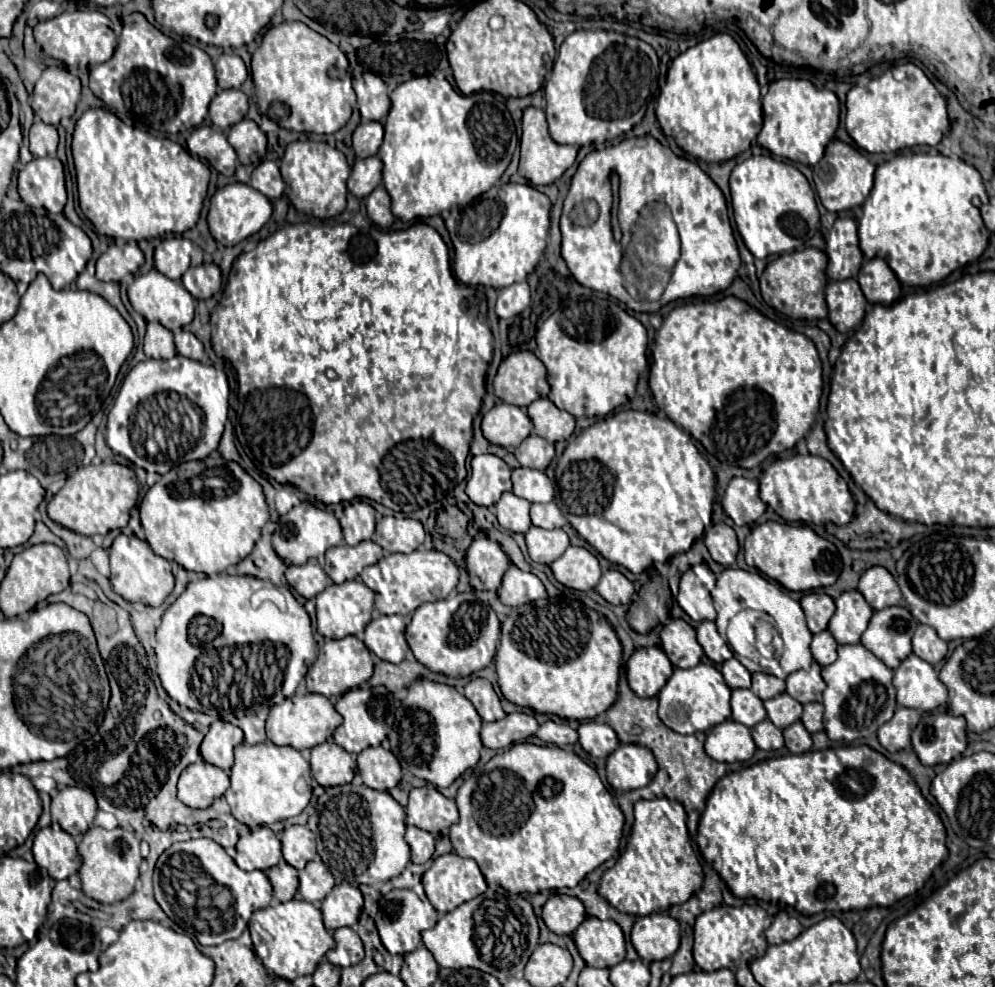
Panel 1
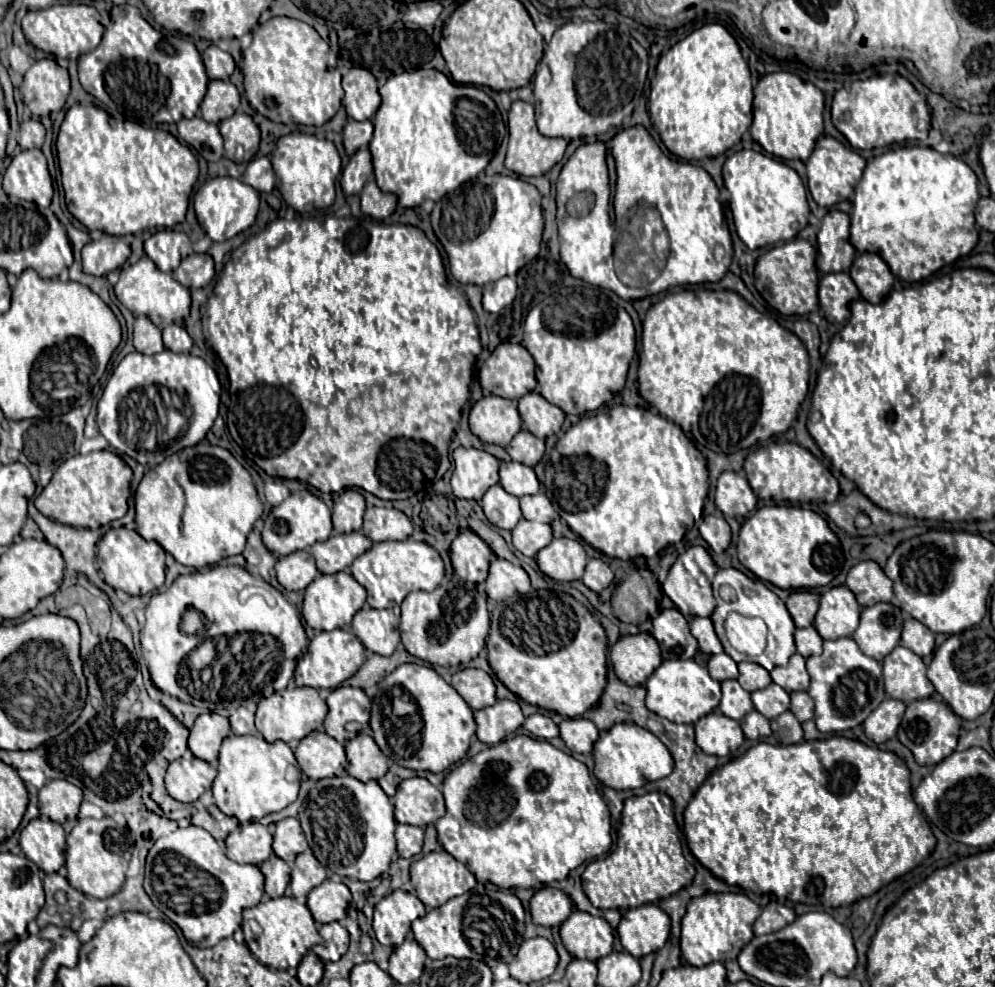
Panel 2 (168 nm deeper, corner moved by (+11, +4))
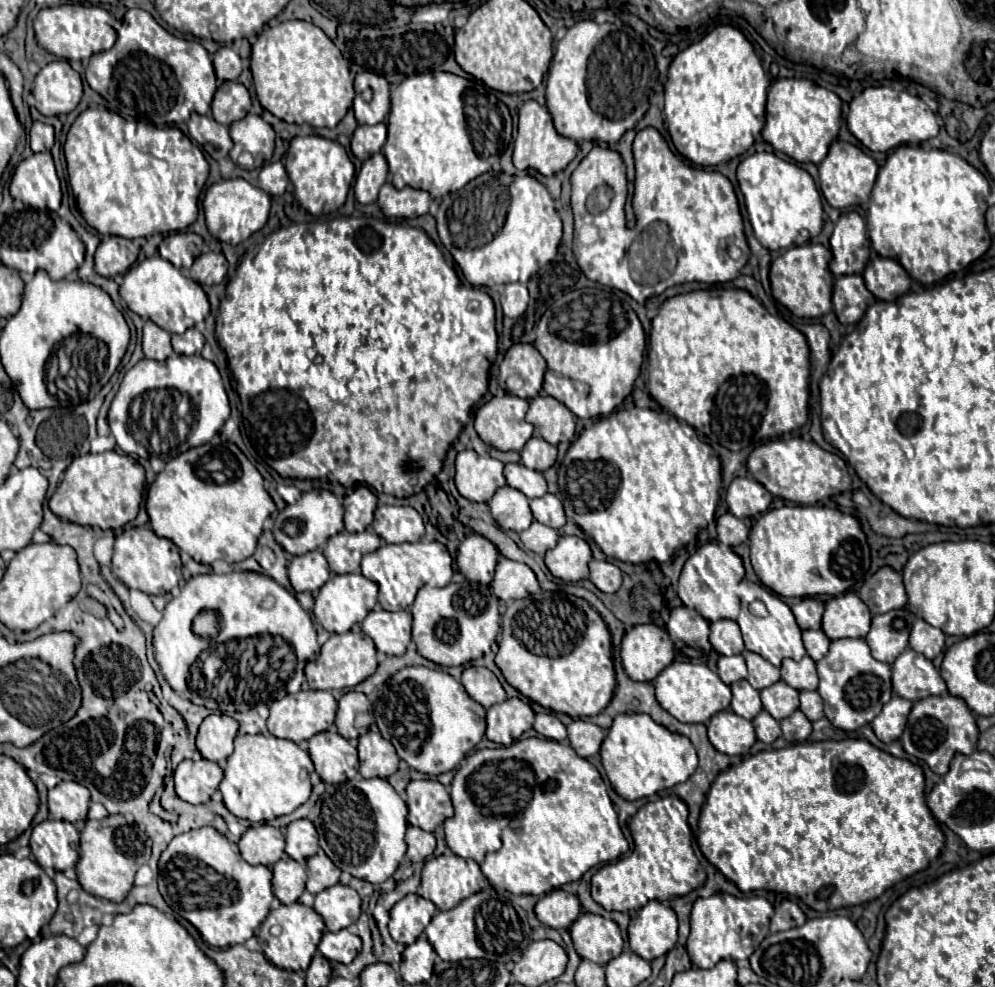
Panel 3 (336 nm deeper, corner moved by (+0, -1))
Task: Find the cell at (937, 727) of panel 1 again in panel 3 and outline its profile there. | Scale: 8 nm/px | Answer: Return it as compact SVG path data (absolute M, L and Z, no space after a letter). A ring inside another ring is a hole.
M937 695L913 703L913 709L907 717L907 727L901 735L901 745L907 755L927 763L933 773L945 775L949 771L949 761L953 759L953 755L971 755L977 747L977 739L979 729L975 723L975 715L967 707L967 703L955 695Z

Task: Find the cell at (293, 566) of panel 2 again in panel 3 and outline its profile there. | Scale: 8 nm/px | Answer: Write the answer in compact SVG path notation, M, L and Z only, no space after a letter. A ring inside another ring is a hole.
M309 551L293 557L289 563L289 581L295 591L309 591L315 595L329 577L331 571L321 551Z

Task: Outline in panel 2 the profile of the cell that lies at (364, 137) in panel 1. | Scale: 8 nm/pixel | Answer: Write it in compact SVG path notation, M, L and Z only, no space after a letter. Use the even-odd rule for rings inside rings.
M348 120L342 134L344 134L346 154L352 156L352 154L354 154L356 150L360 150L362 146L368 146L368 142L372 140L372 122L370 122L370 120L364 120L364 122Z

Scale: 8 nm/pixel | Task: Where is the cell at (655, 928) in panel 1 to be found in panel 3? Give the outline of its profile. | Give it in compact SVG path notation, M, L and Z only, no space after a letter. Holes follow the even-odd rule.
M651 901L633 913L629 923L629 945L647 961L653 961L677 943L677 915L661 901Z

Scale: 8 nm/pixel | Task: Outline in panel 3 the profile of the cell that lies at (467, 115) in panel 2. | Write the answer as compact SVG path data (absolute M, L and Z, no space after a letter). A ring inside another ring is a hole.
M421 73L403 79L391 91L387 131L383 155L389 163L393 185L397 189L403 189L405 185L419 187L429 191L433 199L439 199L451 191L459 191L471 179L487 173L493 163L499 161L501 153L511 141L511 115L507 105L497 99L495 91L477 79L465 79L453 73Z

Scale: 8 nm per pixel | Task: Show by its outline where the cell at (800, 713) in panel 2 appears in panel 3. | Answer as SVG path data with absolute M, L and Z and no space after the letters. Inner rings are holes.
M801 691L801 707L809 721L817 721L823 717L823 699L817 691Z

